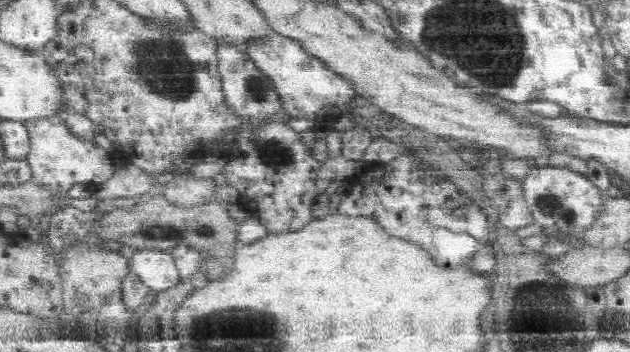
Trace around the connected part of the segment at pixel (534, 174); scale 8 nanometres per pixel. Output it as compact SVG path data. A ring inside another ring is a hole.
M533 166L522 181L523 195L532 211L534 222L540 222L544 226L554 226L556 230L566 235L583 235L600 216L607 201L603 190L585 173L574 172L569 168Z

